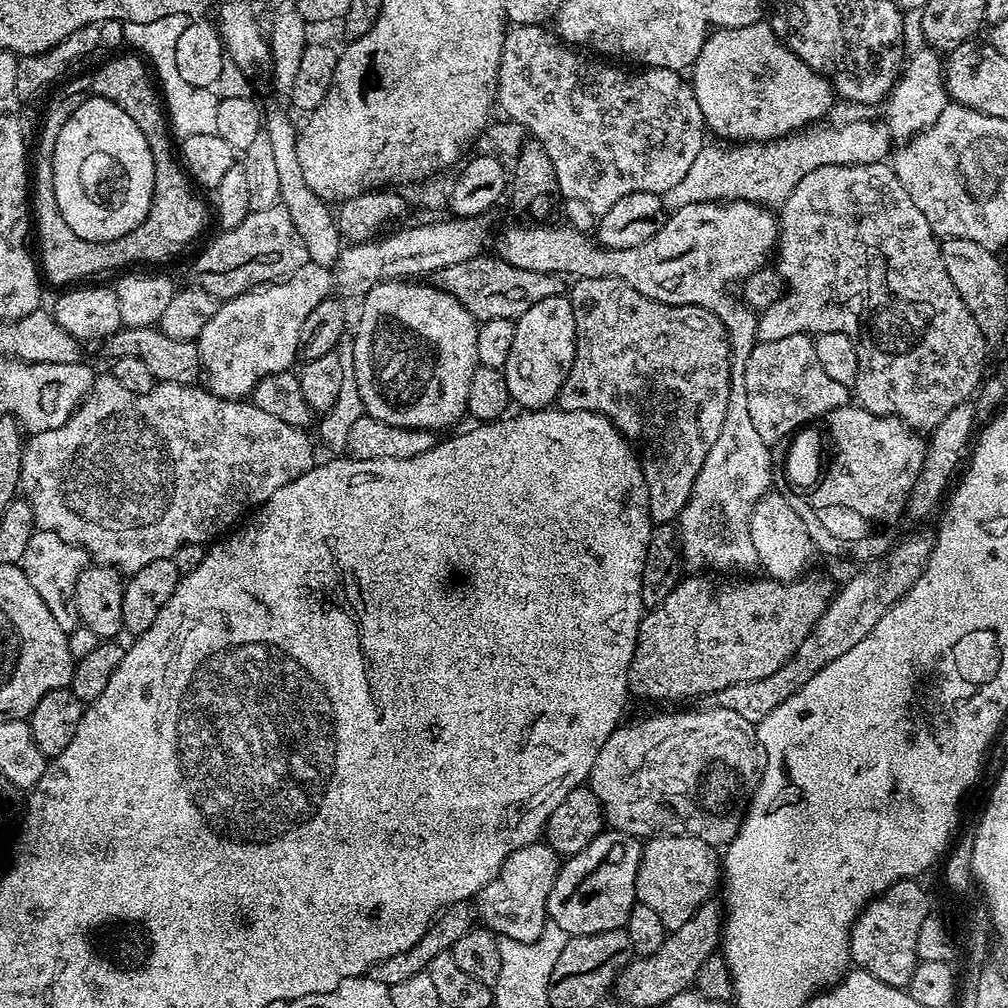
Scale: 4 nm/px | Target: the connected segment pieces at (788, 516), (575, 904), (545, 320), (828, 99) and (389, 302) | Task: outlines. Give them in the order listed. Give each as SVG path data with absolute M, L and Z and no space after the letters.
M769 491L754 506L750 518L750 538L754 542L759 567L764 567L771 579L798 580L809 571L808 563L812 560L812 554L814 555L812 540L786 495L779 491Z
M605 830L597 834L586 850L561 863L550 890L547 919L569 936L598 934L602 930L625 927L630 910L638 902L636 875L641 851L641 841L625 832Z
M561 294L542 298L538 306L530 306L516 321L514 346L510 346L510 358L502 369L512 404L521 404L519 407L524 410L544 410L555 405L562 382L566 382L566 374L570 374L575 353L576 327L571 299Z
M761 22L741 28L716 28L705 39L696 63L690 69L694 98L702 110L707 131L724 142L771 142L799 133L829 115L834 107L832 83L810 70L783 40L774 34L771 23Z
M389 280L376 284L363 297L364 309L360 312L360 325L354 331L354 374L358 378L358 394L362 394L364 411L378 422L386 422L390 426L399 428L427 428L441 430L465 419L470 398L470 378L474 378L474 370L478 367L478 322L463 308L463 306L440 288L428 282L405 282L403 280Z

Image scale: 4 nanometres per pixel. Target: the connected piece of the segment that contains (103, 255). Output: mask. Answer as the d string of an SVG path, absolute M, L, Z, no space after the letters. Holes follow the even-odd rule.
M116 54L103 61L105 64L89 78L87 91L114 102L114 106L120 107L133 122L138 122L138 130L142 130L142 138L146 138L146 146L150 146L150 154L154 158L154 190L150 210L141 224L130 230L130 234L111 240L109 244L95 244L86 238L78 238L78 234L66 226L66 218L62 218L58 202L52 204L54 192L48 192L48 180L54 181L54 170L48 172L48 156L54 158L54 145L49 138L45 140L44 148L36 144L35 148L40 151L40 180L34 176L30 180L30 216L32 220L40 216L40 226L34 230L34 236L40 239L38 264L47 283L49 280L52 284L72 286L77 282L91 281L88 280L91 276L100 276L103 272L120 274L144 266L140 265L144 263L164 264L167 260L174 259L183 248L190 247L204 228L204 204L199 196L201 193L194 187L174 151L170 121L157 81L149 65L139 55L120 55L124 54ZM38 184L40 192L33 188Z

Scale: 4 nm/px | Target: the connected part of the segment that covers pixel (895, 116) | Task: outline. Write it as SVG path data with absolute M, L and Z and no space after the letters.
M927 46L915 49L907 57L900 79L896 81L892 94L886 101L886 109L888 108L886 123L893 141L911 140L913 136L938 122L938 114L942 114L942 110L946 110L946 106L950 103L948 88L944 85L944 69L941 53Z

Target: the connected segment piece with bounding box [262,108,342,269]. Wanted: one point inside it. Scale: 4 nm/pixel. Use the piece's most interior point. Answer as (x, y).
(316, 224)

